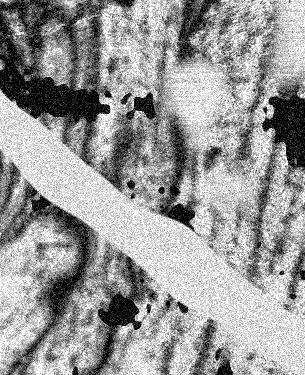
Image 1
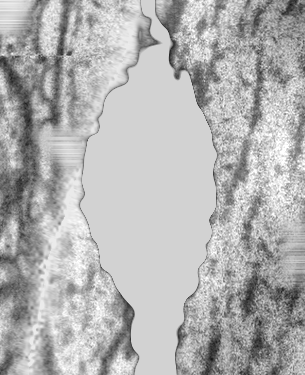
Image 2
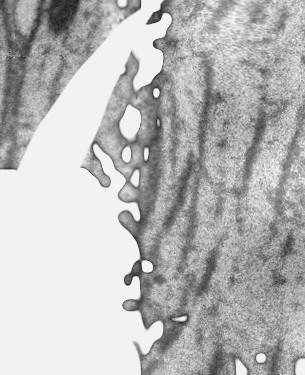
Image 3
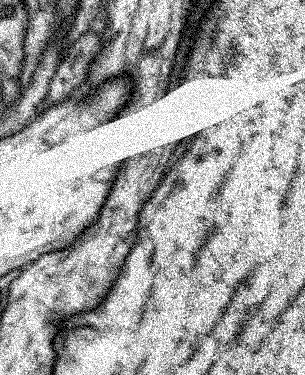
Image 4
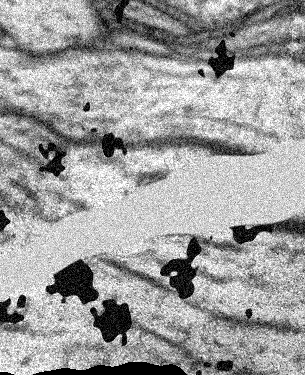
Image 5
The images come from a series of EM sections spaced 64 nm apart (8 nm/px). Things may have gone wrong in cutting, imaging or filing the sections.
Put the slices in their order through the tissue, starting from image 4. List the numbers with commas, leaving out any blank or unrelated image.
4, 1, 3, 5, 2

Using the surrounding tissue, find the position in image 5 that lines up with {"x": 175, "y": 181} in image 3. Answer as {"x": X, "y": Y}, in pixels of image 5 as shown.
{"x": 156, "y": 170}

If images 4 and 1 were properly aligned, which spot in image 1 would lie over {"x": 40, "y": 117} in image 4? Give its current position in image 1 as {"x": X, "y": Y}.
{"x": 24, "y": 221}

